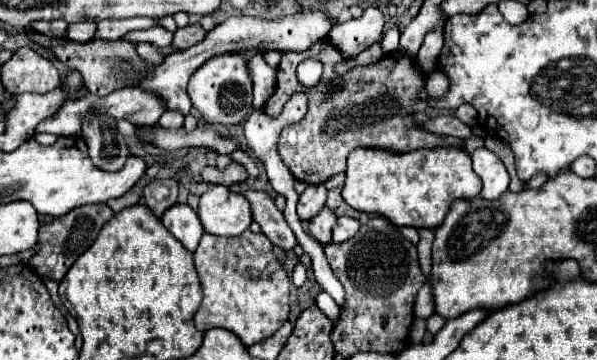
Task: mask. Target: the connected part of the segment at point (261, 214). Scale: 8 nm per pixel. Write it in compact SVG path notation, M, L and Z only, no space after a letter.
M230 186L230 188L246 194L246 198L250 200L250 206L252 206L254 220L260 224L262 232L270 238L272 244L276 244L284 250L294 250L298 246L298 240L296 240L292 228L288 226L288 222L284 220L284 214L274 206L274 200L268 194L244 190L240 186Z

